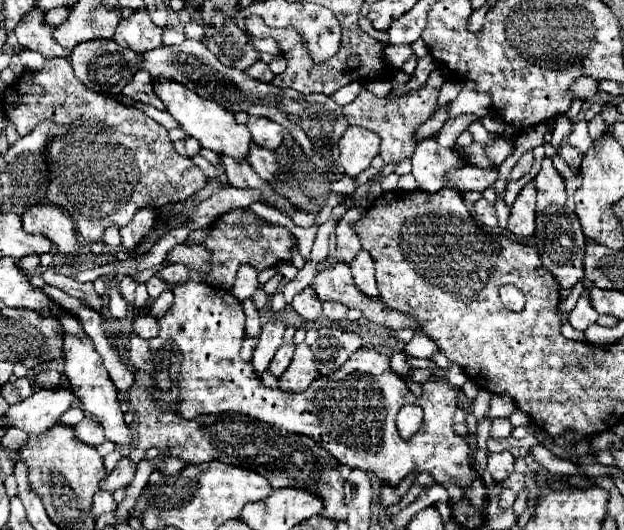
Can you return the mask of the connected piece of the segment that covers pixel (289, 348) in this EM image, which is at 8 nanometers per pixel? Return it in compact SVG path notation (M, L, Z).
M294 342L282 344L282 346L278 348L278 352L276 352L276 356L274 356L274 360L270 362L270 368L268 368L274 376L280 376L280 374L288 368L288 364L290 364L290 360L292 360L292 354L294 354L294 348L296 348Z

